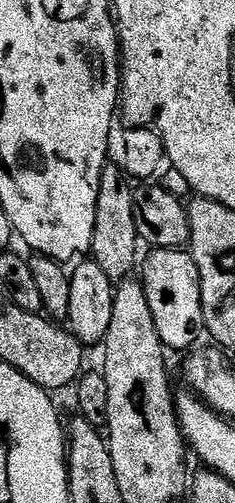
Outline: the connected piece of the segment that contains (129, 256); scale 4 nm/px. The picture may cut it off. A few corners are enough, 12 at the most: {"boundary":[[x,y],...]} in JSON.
{"boundary":[[102,169],[90,254],[114,284],[139,261],[134,190]]}

